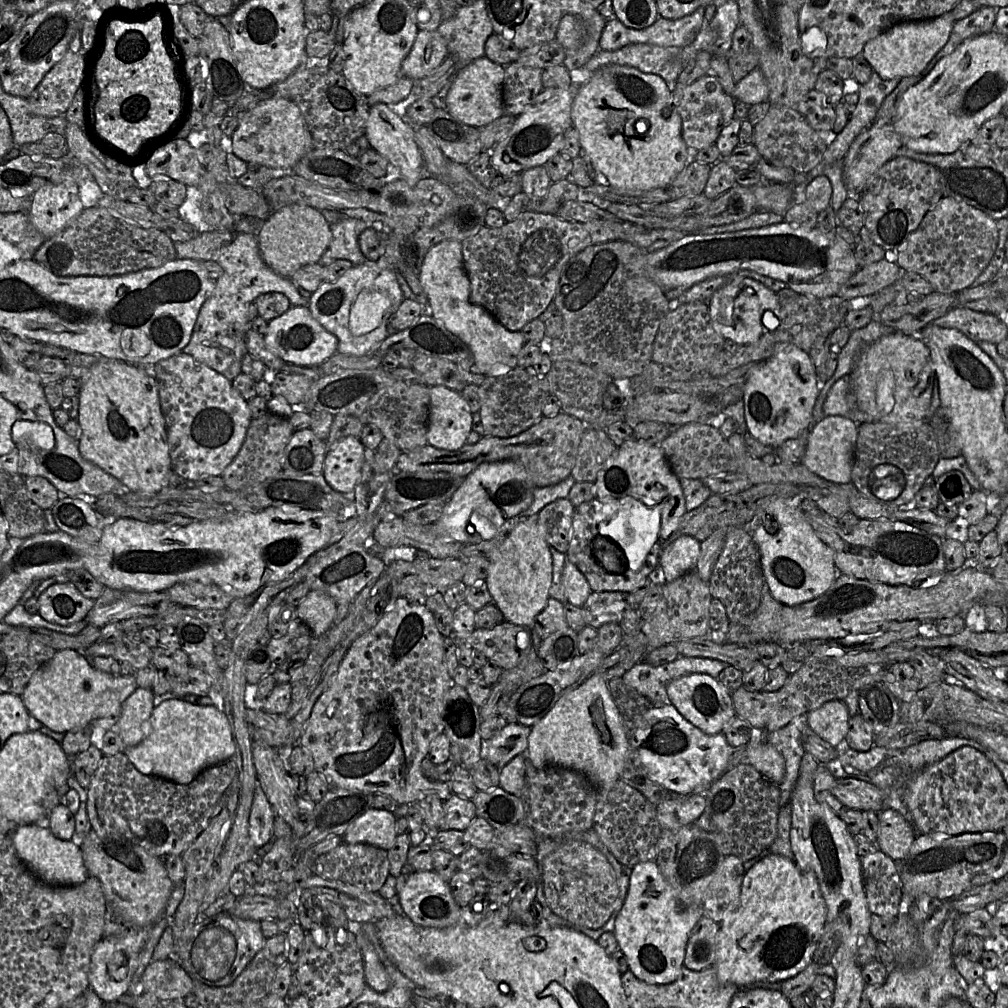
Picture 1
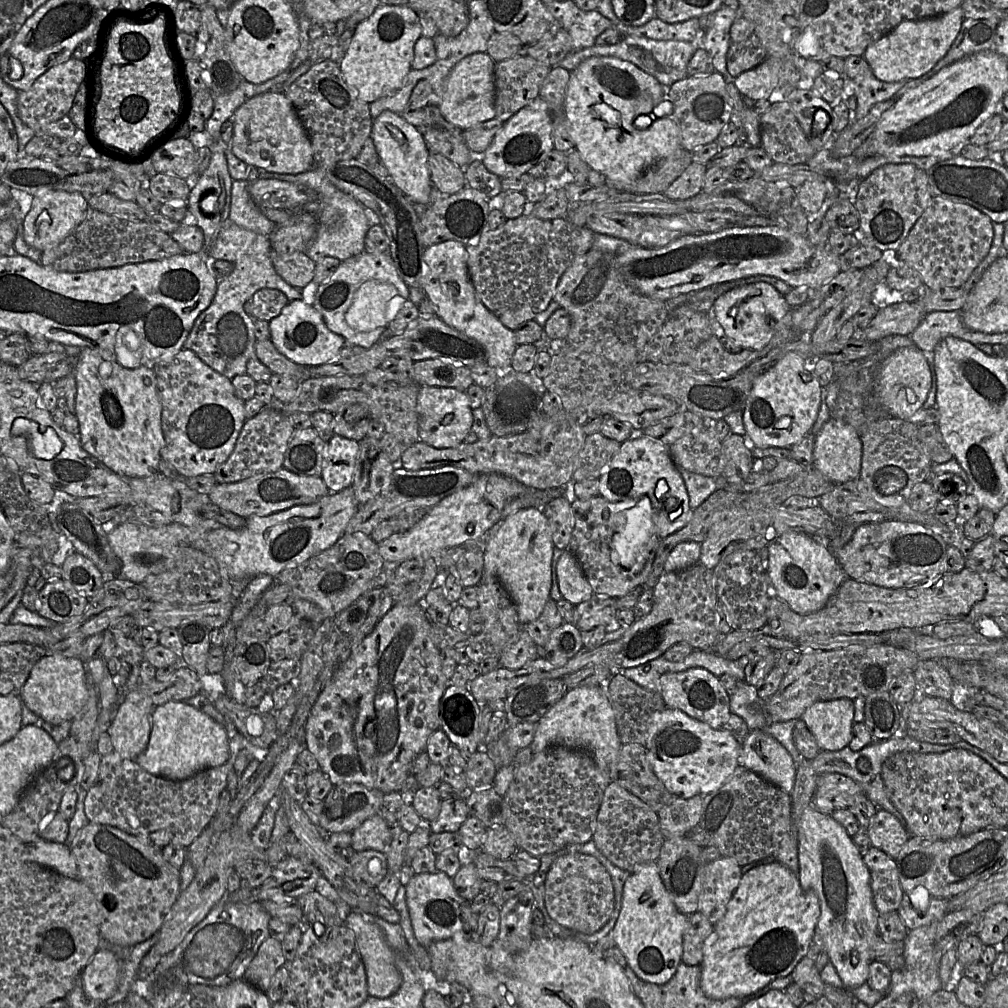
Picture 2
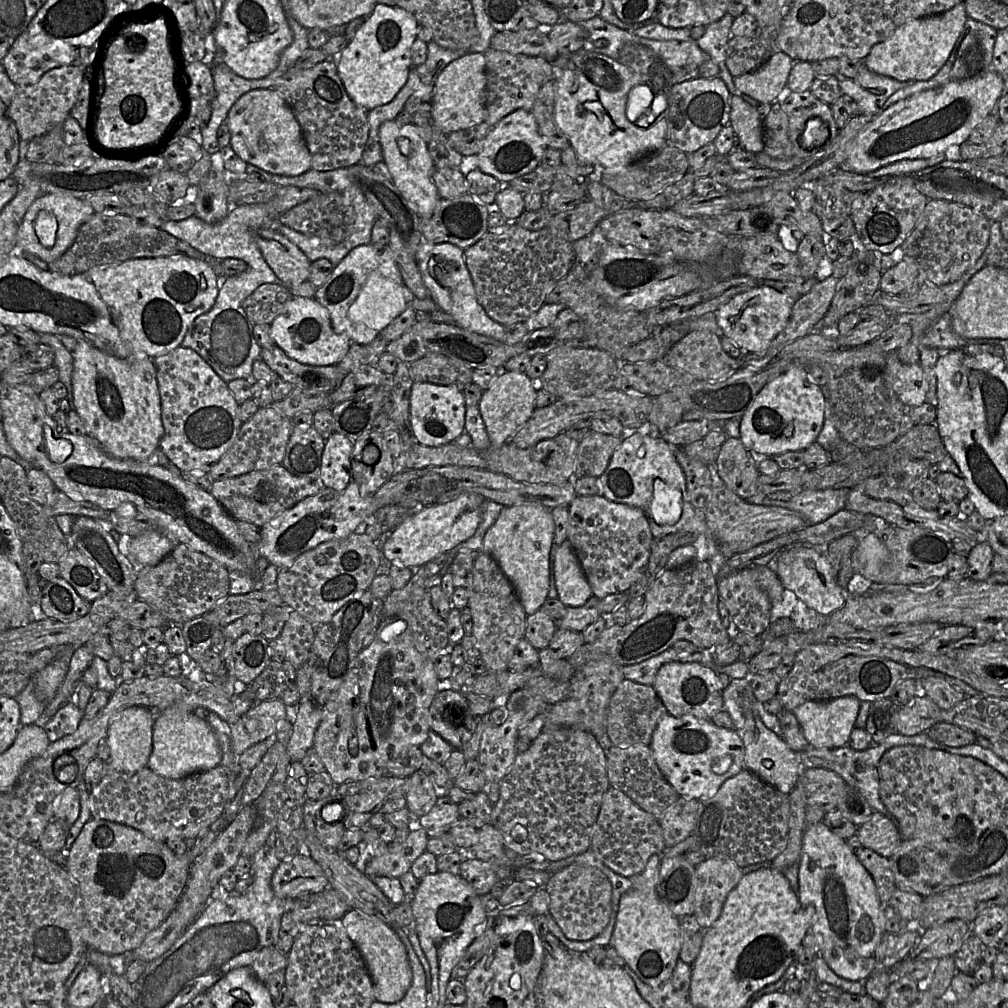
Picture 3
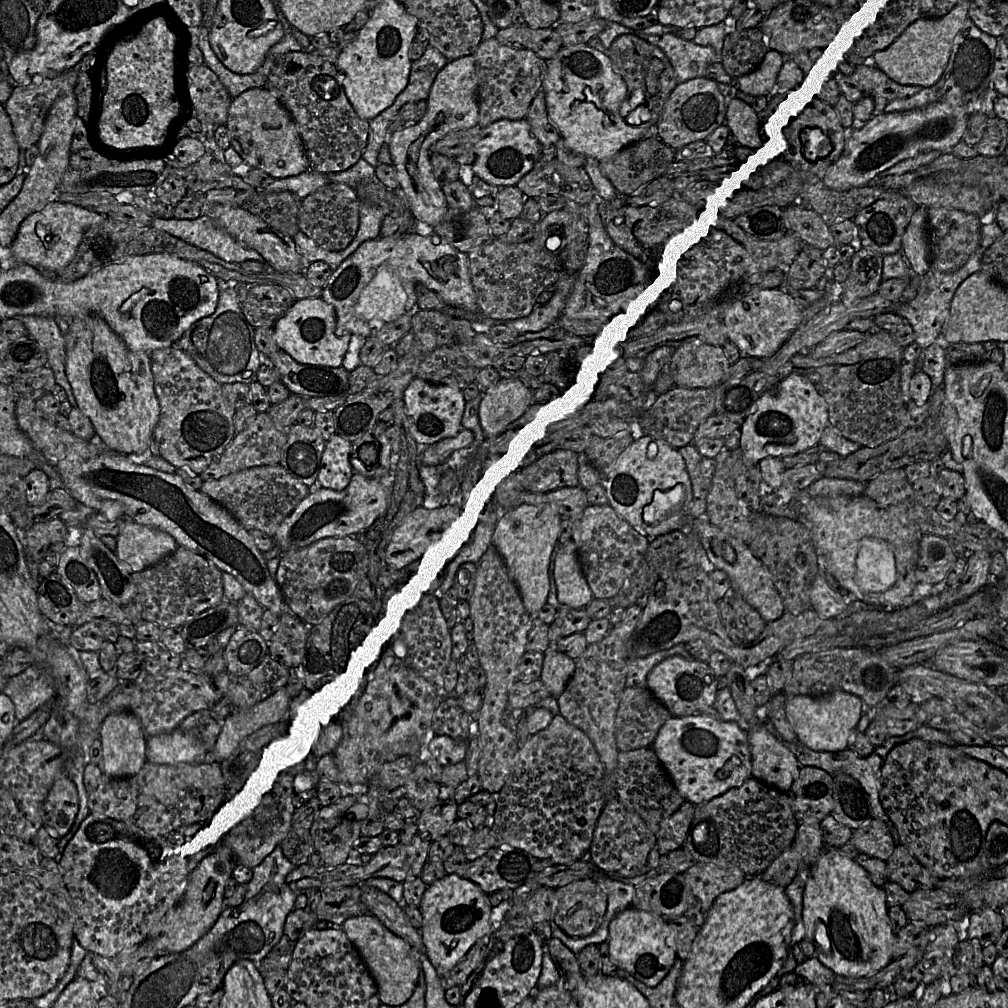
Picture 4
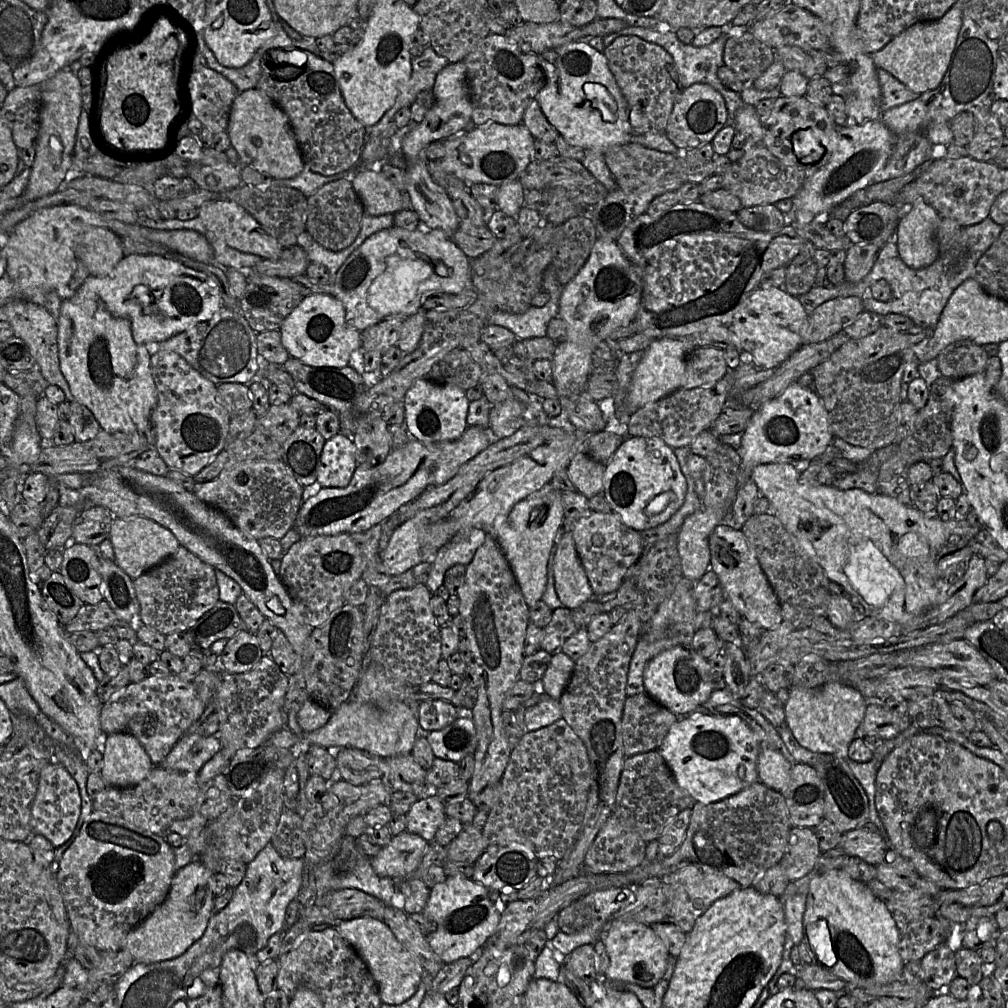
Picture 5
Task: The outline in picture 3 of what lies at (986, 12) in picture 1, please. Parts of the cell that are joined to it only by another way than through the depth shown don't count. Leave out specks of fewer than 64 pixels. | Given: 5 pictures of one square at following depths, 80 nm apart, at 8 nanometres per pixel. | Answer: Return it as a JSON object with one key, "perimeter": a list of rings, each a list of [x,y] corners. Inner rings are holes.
{"perimeter":[[[968,18],[964,24],[964,28],[943,67],[938,73],[929,80],[915,81],[911,85],[896,91],[885,102],[882,110],[887,109],[894,103],[906,99],[916,93],[935,89],[946,85],[952,81],[959,81],[966,78],[974,77],[986,71],[992,70],[991,63],[993,58],[994,44],[997,37],[997,30],[980,21]]]}

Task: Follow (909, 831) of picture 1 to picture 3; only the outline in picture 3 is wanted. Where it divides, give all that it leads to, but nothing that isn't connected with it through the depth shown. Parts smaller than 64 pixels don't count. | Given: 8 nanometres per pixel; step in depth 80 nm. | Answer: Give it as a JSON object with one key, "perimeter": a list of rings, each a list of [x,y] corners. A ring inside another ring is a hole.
{"perimeter":[[[875,811],[867,822],[858,827],[856,834],[864,848],[869,848],[888,859],[903,840],[895,823]]]}

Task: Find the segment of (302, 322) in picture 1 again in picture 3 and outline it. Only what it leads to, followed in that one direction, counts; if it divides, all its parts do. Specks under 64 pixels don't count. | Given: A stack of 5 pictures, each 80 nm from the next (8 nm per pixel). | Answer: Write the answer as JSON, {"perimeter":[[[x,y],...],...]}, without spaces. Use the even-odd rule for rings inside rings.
{"perimeter":[[[292,297],[270,325],[271,338],[291,359],[311,366],[335,366],[346,356],[351,340],[336,334],[328,310],[315,298]]]}

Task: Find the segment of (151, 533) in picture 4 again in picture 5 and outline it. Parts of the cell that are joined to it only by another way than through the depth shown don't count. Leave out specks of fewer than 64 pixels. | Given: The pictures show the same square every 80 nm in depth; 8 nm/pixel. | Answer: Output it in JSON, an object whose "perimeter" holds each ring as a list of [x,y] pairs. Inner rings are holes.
{"perimeter":[[[143,517],[115,518],[108,539],[111,540],[113,546],[114,562],[132,580],[175,554],[180,546],[179,541],[170,530]]]}

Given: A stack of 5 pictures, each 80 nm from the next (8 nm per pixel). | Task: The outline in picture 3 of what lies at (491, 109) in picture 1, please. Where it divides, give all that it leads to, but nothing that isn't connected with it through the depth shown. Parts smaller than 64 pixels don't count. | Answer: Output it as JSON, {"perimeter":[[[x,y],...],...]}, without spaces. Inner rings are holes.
{"perimeter":[[[466,53],[450,62],[437,78],[433,97],[432,115],[435,125],[444,133],[473,127],[485,121],[486,72],[483,53]]]}

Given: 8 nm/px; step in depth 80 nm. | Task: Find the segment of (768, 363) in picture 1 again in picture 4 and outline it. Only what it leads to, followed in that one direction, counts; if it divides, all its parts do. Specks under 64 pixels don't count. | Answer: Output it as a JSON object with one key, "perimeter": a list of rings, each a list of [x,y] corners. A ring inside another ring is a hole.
{"perimeter":[[[793,372],[780,381],[772,390],[765,392],[754,404],[751,413],[741,425],[739,449],[747,465],[759,464],[767,457],[783,458],[820,446],[821,436],[829,424],[828,406],[817,386],[805,375]]]}

